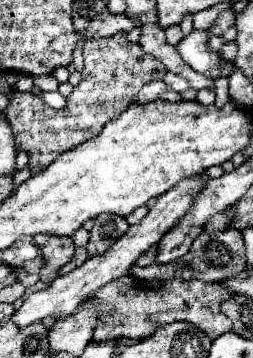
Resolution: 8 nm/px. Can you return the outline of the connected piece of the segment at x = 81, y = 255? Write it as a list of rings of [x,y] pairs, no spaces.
[[[77,248],[77,250],[75,250],[75,256],[73,256],[73,260],[71,260],[69,264],[65,264],[65,266],[59,270],[59,276],[63,276],[63,274],[67,274],[69,270],[73,270],[73,268],[81,266],[85,260],[87,260],[87,250],[85,250],[85,248]]]

